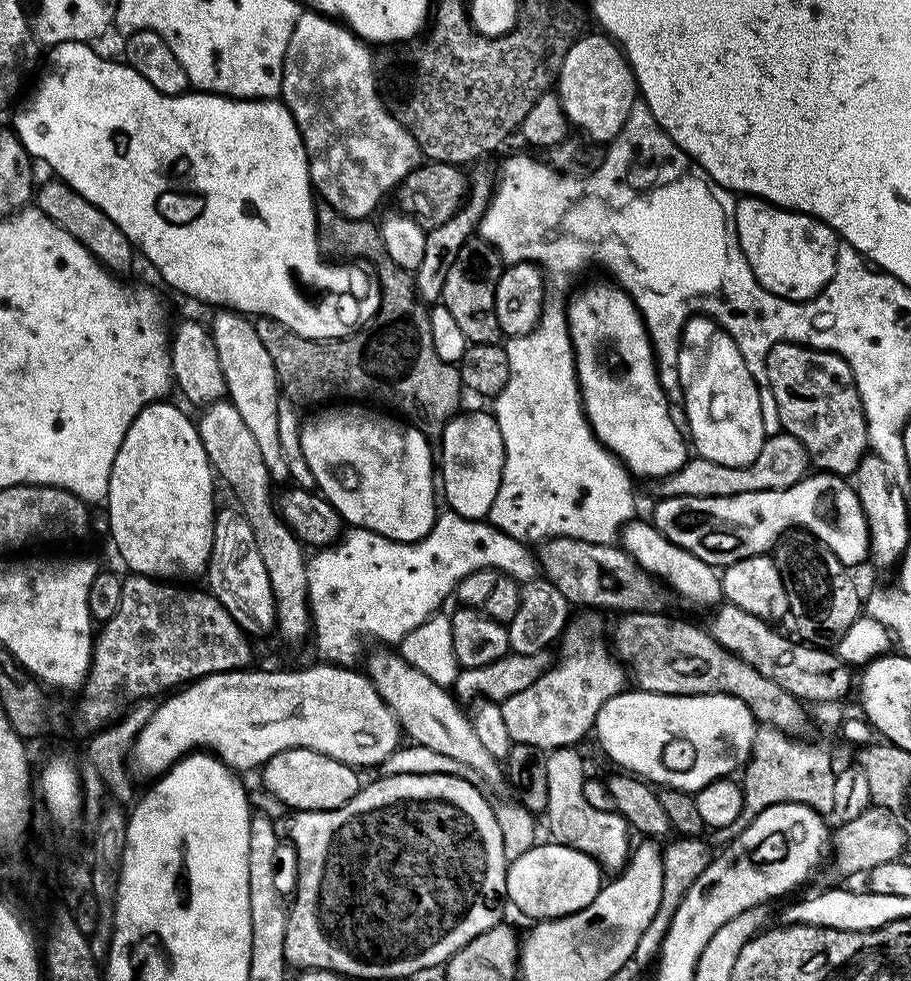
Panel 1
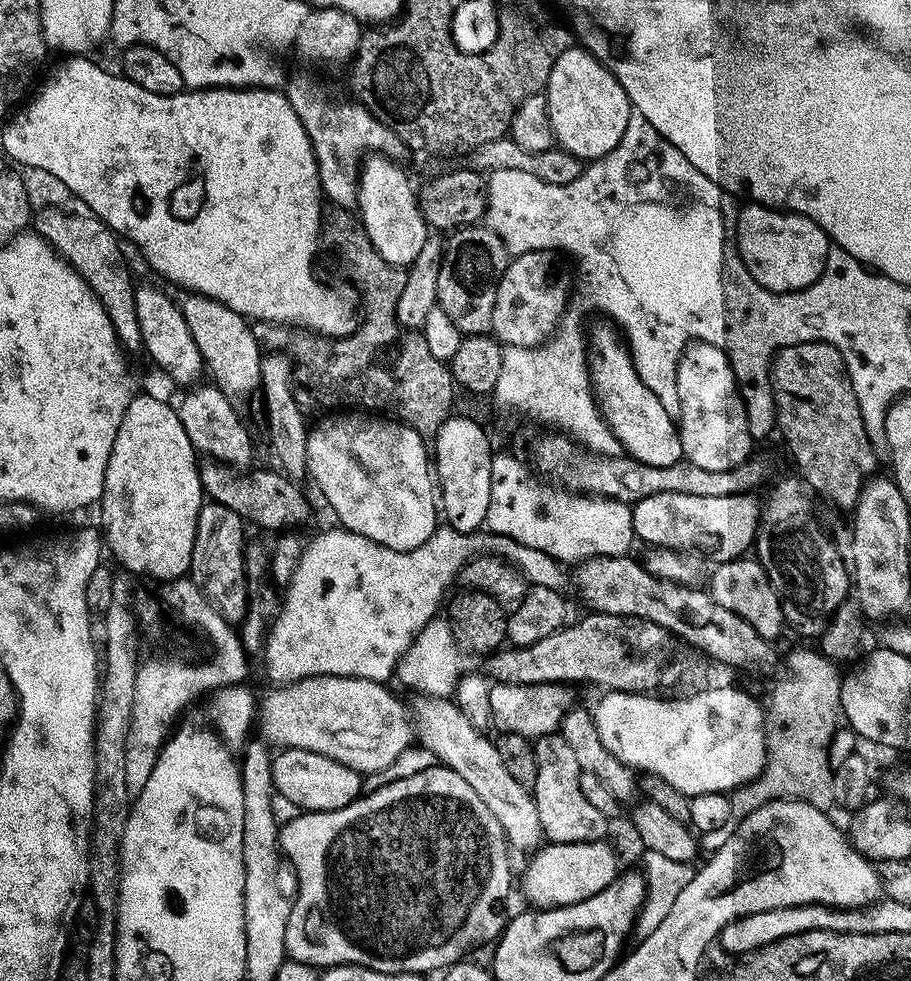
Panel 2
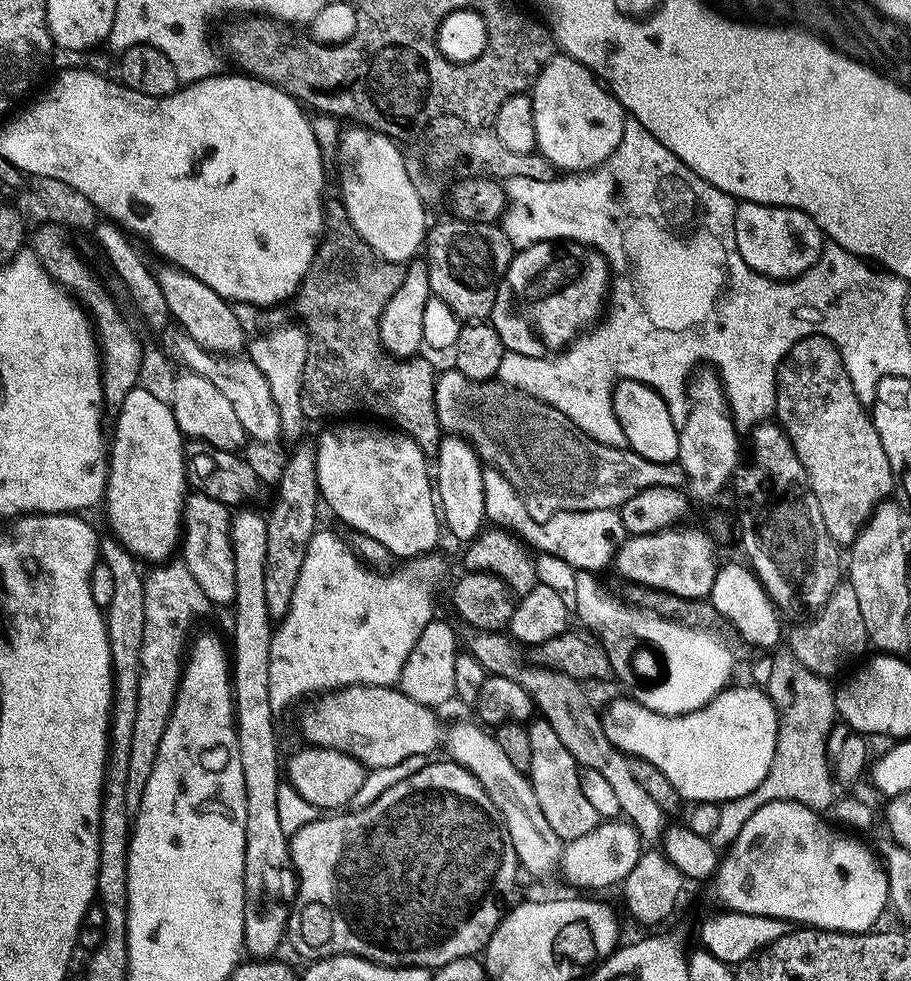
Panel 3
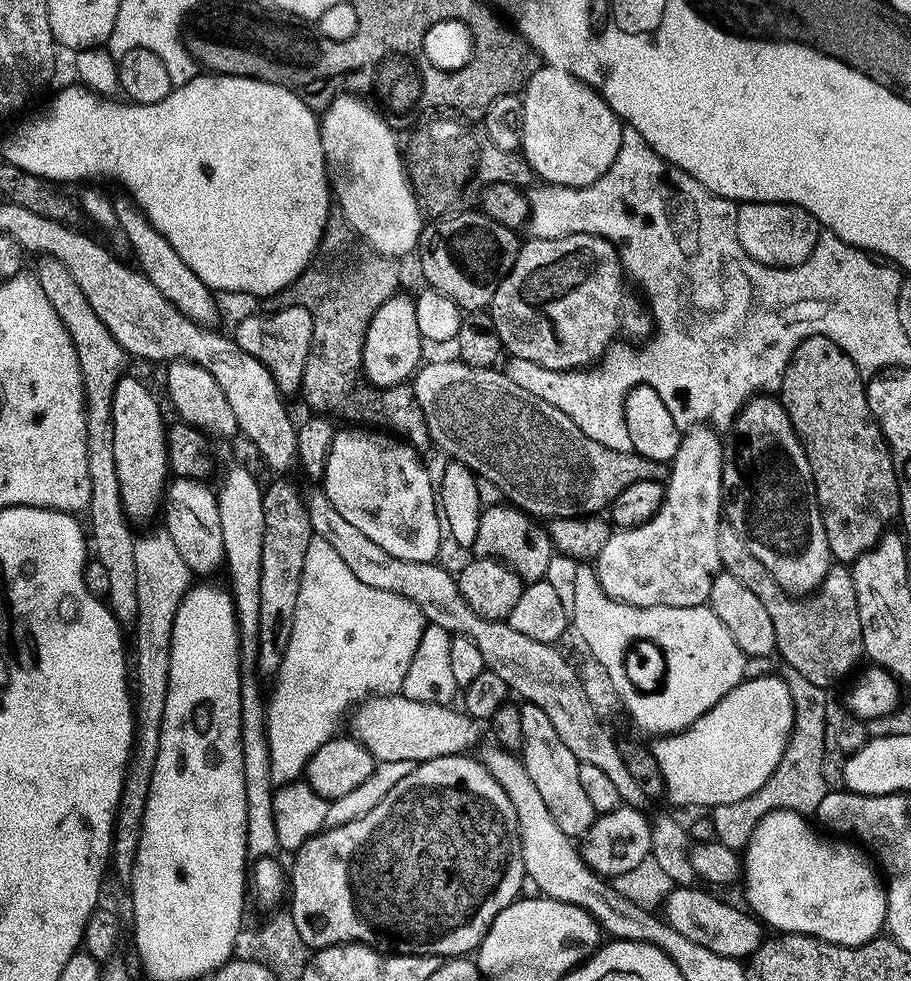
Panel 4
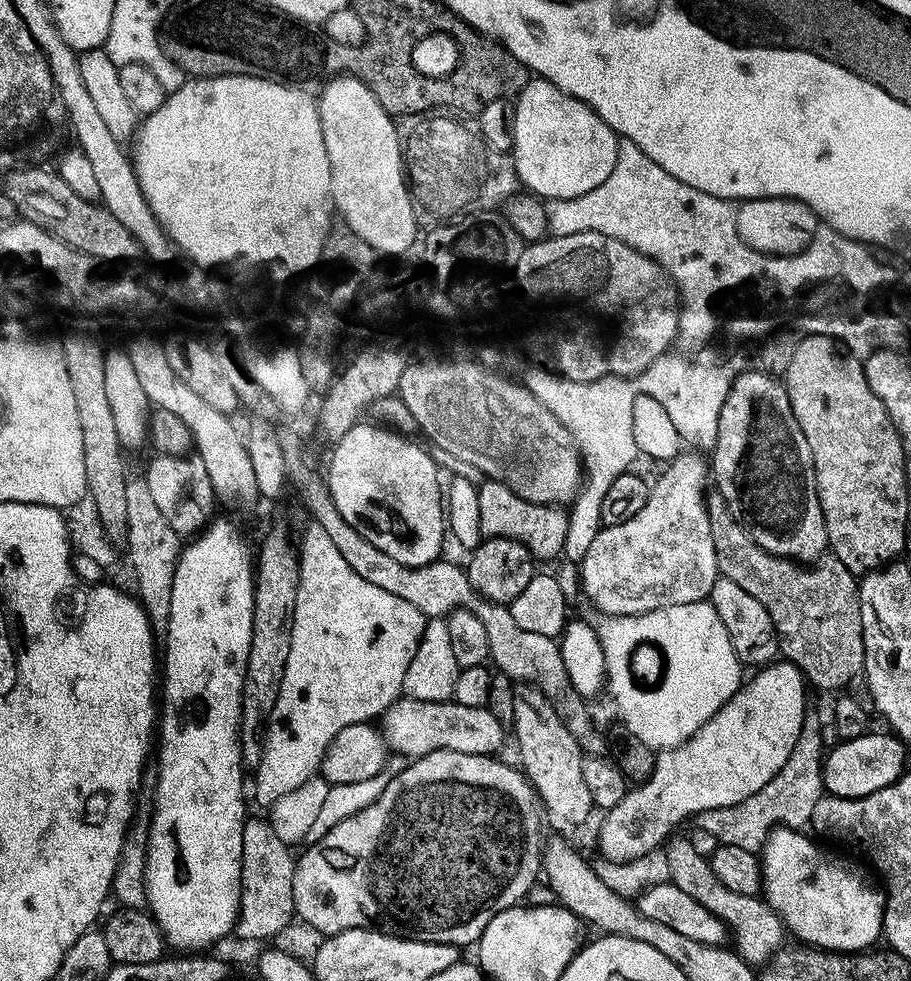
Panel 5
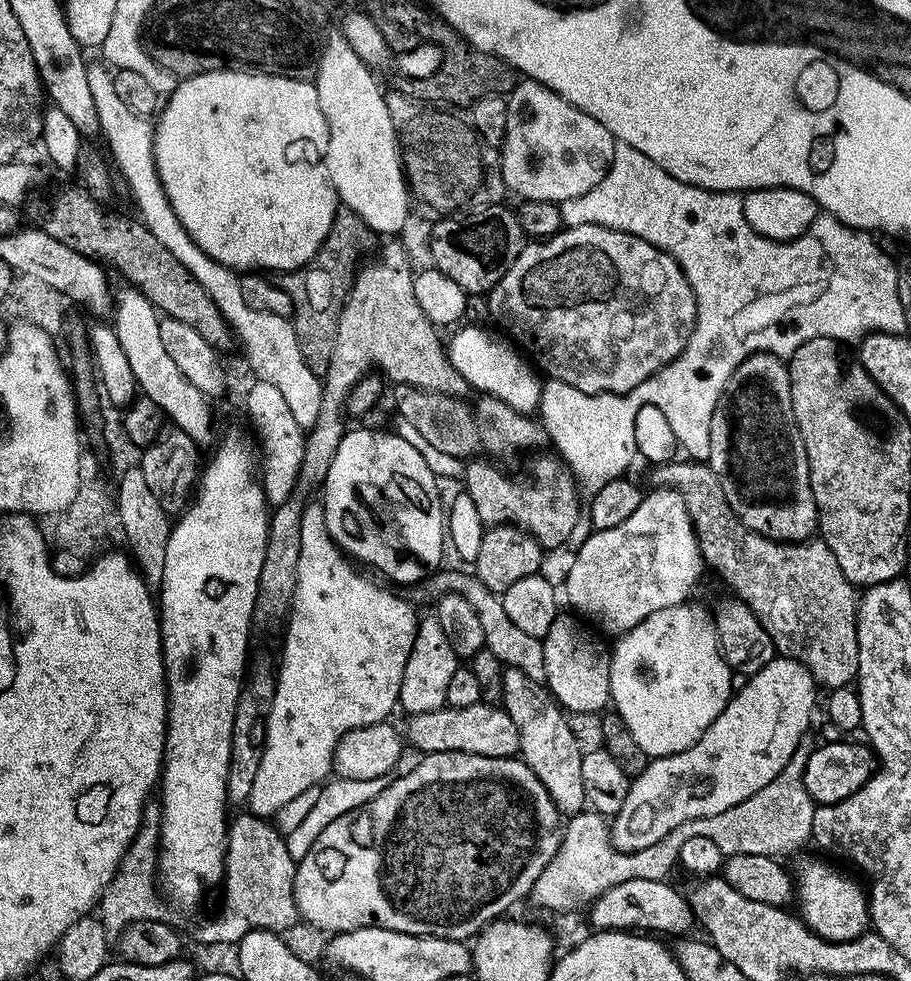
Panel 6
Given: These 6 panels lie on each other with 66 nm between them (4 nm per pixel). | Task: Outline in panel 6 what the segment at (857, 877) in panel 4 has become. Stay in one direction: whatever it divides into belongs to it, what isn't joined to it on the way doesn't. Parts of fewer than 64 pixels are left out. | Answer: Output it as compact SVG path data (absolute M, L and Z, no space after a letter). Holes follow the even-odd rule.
M800 860L794 867L794 900L797 905L800 903L798 916L820 940L856 939L870 928L868 896L861 885L859 888L824 860Z

